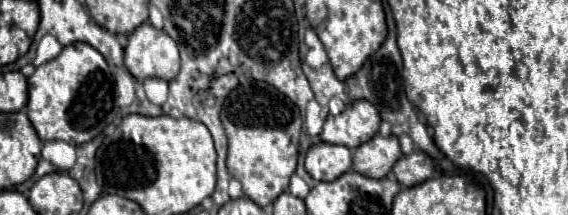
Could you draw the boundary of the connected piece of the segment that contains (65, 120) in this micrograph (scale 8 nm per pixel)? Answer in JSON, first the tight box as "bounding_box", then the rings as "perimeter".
{"bounding_box":[28,42,114,144],"perimeter":[[[86,42],[64,46],[60,56],[44,62],[28,78],[28,118],[46,140],[82,144],[96,138],[114,120],[114,78],[104,56]]]}

